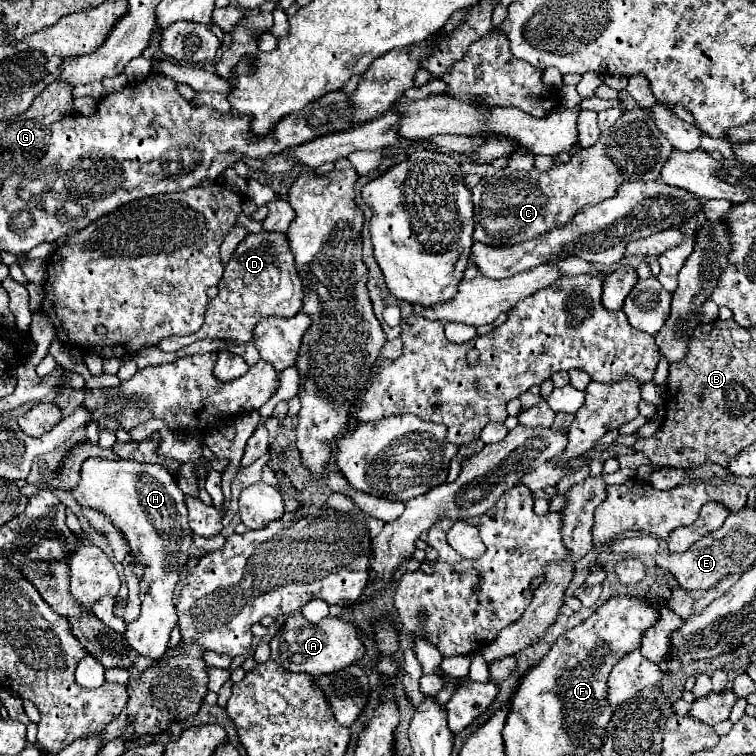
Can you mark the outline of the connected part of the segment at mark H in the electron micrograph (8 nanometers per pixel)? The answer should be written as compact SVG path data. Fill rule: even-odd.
M88 458L82 464L80 482L72 492L82 506L102 510L124 532L136 562L144 566L144 576L140 578L142 610L138 620L126 626L124 636L138 654L150 658L162 656L168 648L170 632L178 626L174 590L180 582L180 572L196 552L182 490L160 464Z

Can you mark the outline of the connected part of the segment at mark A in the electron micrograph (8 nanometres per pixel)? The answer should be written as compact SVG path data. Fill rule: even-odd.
M292 614L278 628L276 636L270 638L272 660L290 672L304 672L312 676L332 674L354 662L364 654L364 644L360 642L356 628L342 618L322 618L320 622L308 622L302 614Z

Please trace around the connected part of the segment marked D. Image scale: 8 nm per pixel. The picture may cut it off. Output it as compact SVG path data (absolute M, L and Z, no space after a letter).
M280 232L248 234L236 248L232 260L224 268L224 276L218 282L218 296L208 302L204 326L188 336L168 336L158 348L164 352L176 352L196 340L238 340L250 342L252 328L264 316L294 316L302 308L304 288L294 268L294 256L288 248L288 240Z

